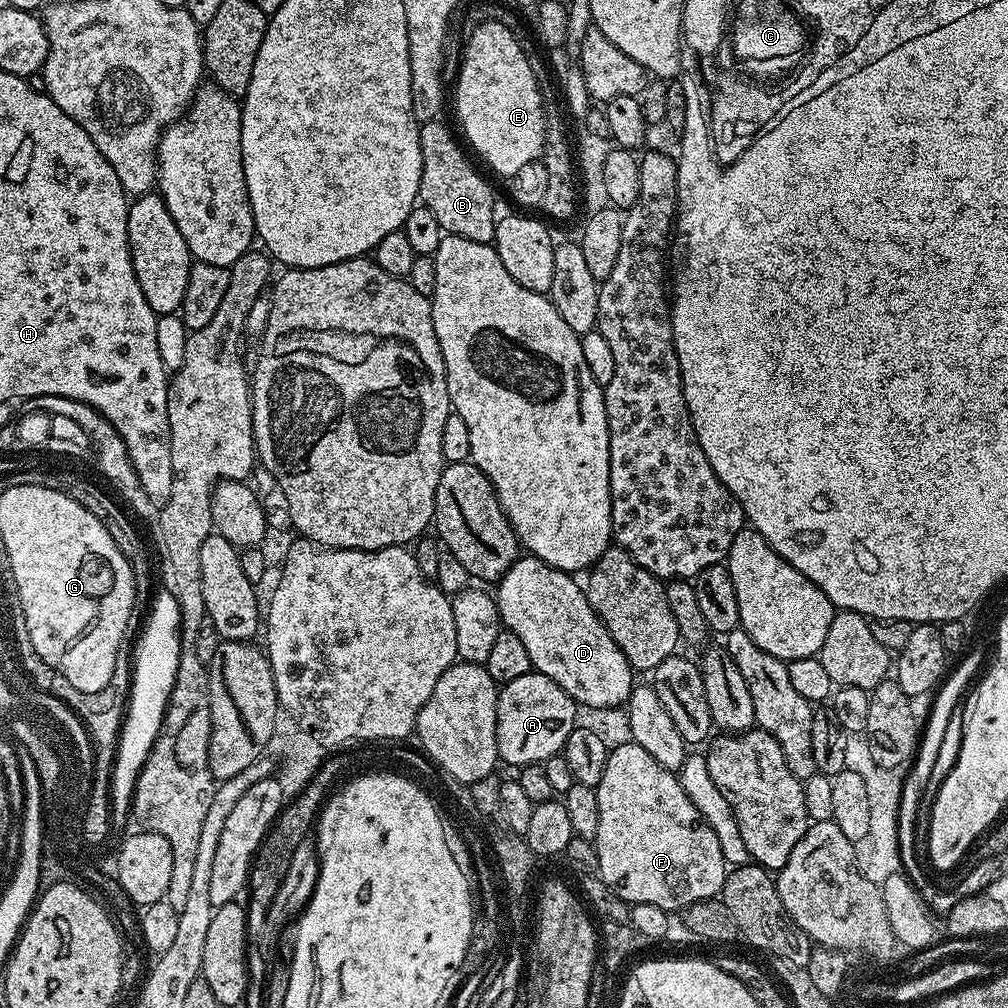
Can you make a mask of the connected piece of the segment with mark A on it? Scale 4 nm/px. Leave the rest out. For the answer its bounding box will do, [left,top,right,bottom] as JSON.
[498,670,578,764]

